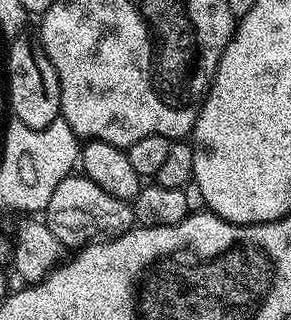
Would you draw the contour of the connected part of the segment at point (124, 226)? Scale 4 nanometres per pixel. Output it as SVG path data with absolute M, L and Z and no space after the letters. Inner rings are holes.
M84 175L67 176L55 187L51 203L43 210L43 220L62 247L84 247L94 241L121 237L135 225L130 202L111 195Z

